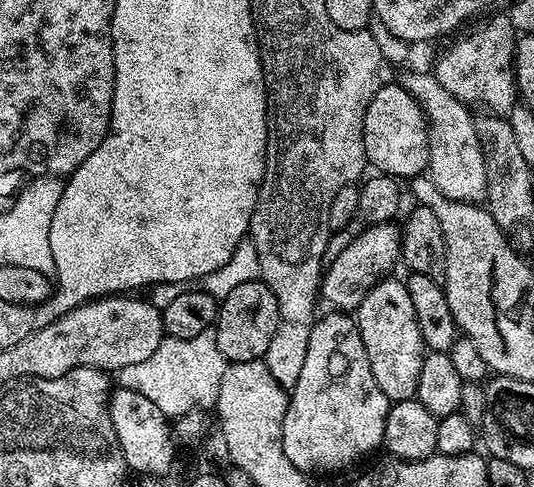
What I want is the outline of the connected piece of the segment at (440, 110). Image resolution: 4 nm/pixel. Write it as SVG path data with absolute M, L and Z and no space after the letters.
M407 72L399 78L399 84L405 88L421 108L427 118L429 136L429 160L426 173L437 184L437 188L446 198L458 202L482 203L487 196L487 169L485 152L475 127L476 115L466 102L457 100L453 92L442 87L434 73Z

